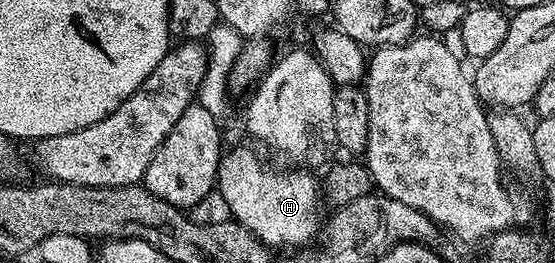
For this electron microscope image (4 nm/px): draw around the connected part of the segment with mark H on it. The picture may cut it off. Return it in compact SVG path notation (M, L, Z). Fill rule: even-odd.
M235 148L230 152L230 150L224 151L222 153L221 159L219 161L219 178L217 181L217 192L223 195L223 200L227 203L227 208L230 215L233 217L236 224L239 224L243 228L247 228L253 233L259 241L268 246L276 246L275 244L303 244L299 246L307 246L312 243L311 236L318 237L321 232L321 216L319 220L319 200L321 204L321 184L318 179L314 180L310 176L310 171L307 170L291 170L295 172L282 172L279 168L270 168L257 153L251 148Z

